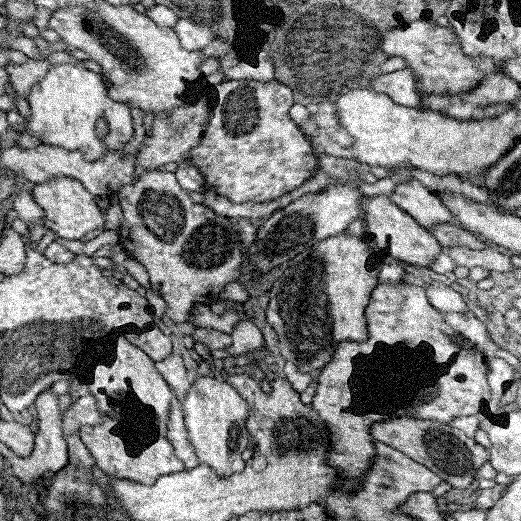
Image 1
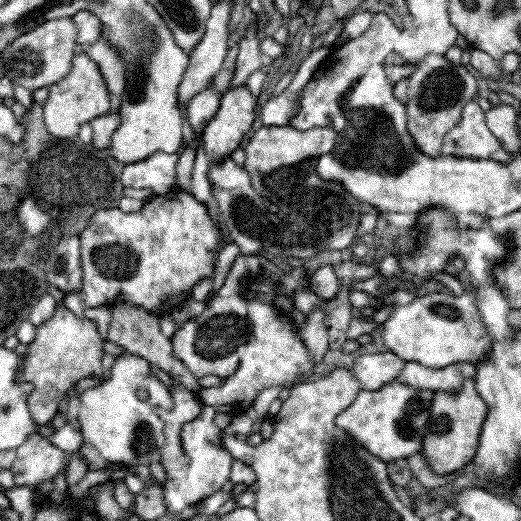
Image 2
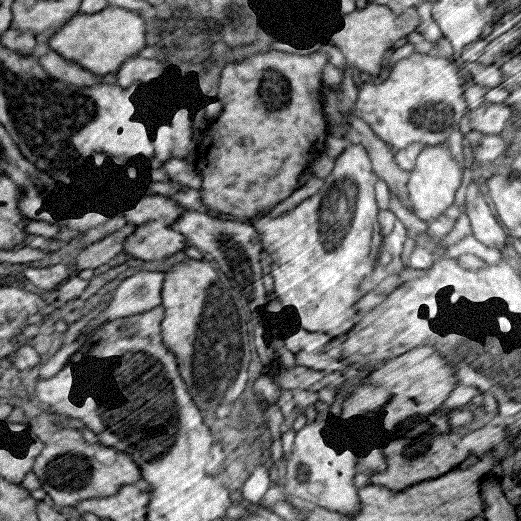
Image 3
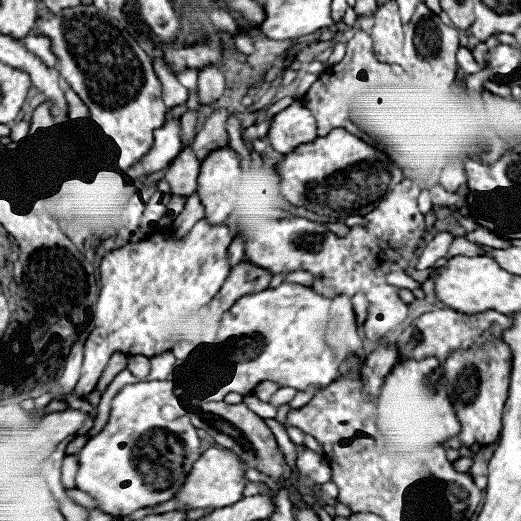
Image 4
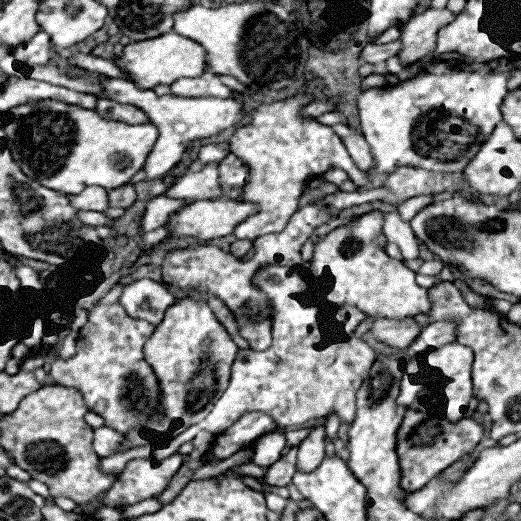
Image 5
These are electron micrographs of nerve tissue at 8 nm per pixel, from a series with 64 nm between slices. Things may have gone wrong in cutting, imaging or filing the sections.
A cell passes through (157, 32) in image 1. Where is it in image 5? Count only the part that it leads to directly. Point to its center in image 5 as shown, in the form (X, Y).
(420, 36)

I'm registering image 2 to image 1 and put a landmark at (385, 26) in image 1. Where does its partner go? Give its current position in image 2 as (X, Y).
(46, 132)

